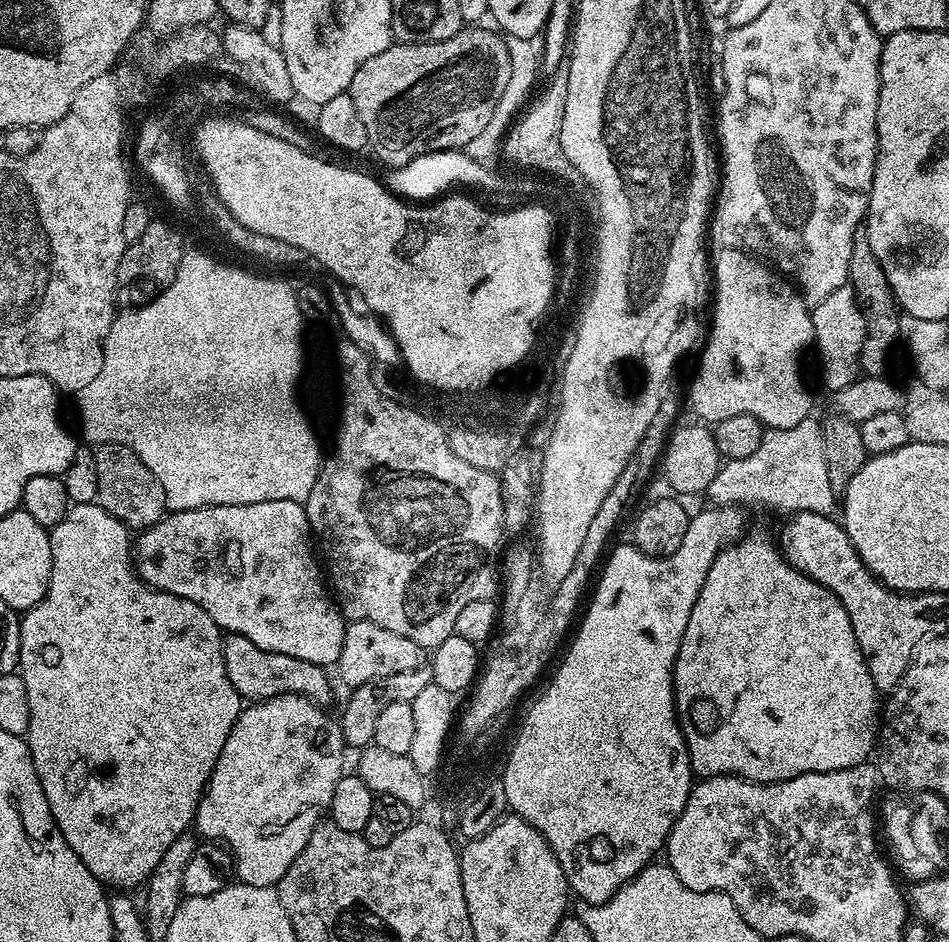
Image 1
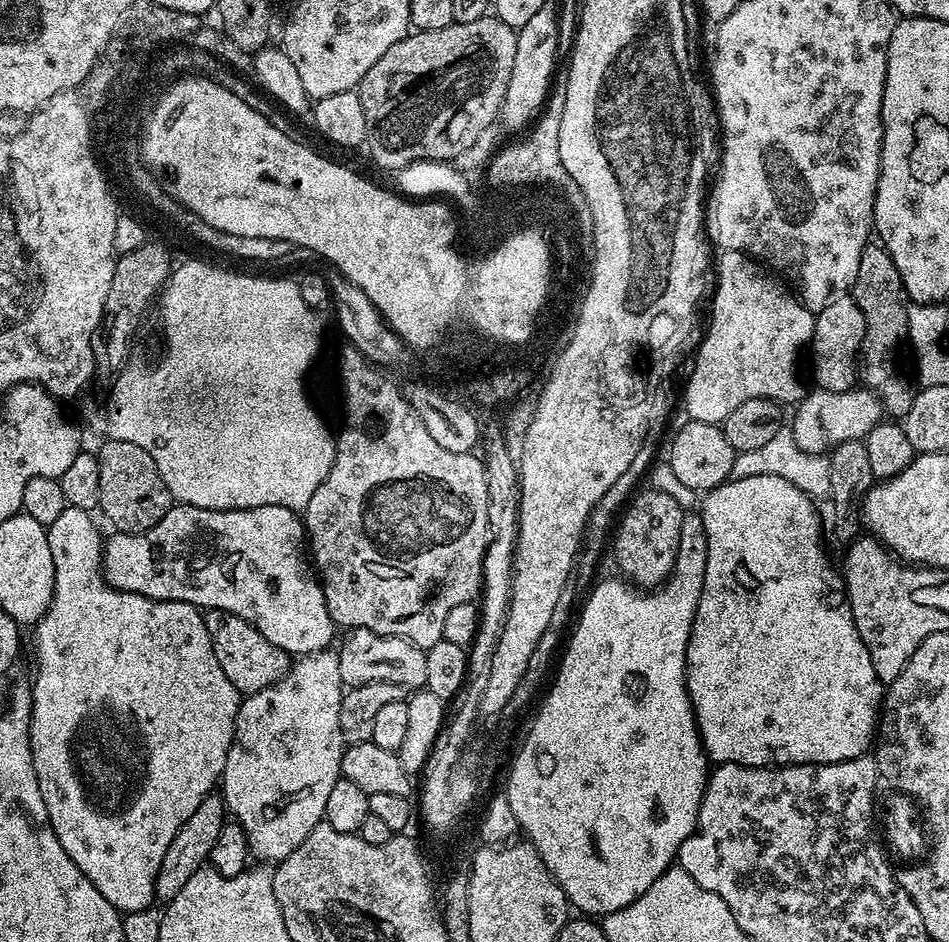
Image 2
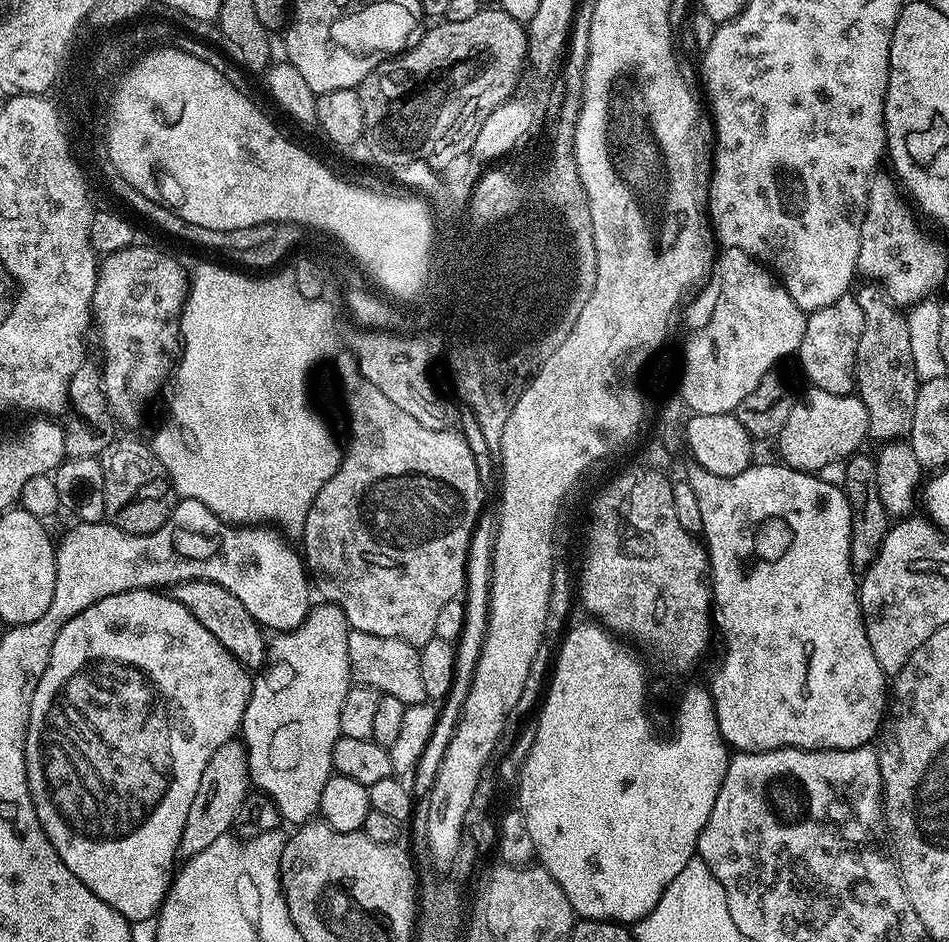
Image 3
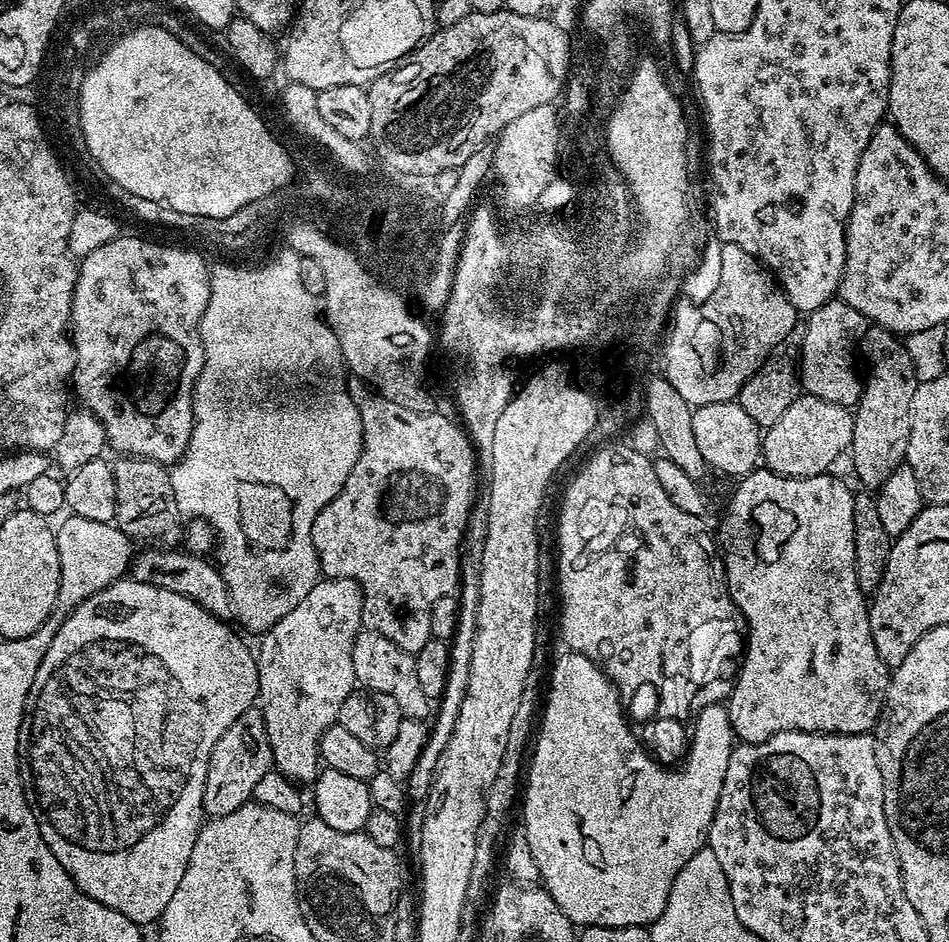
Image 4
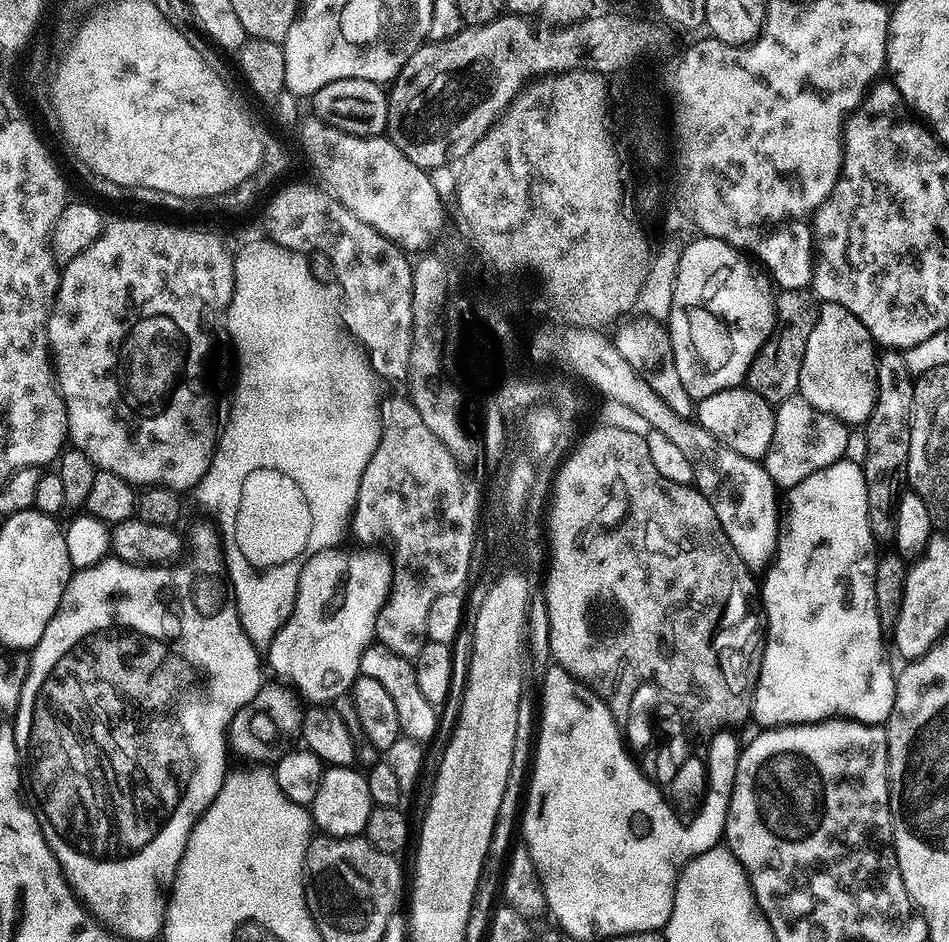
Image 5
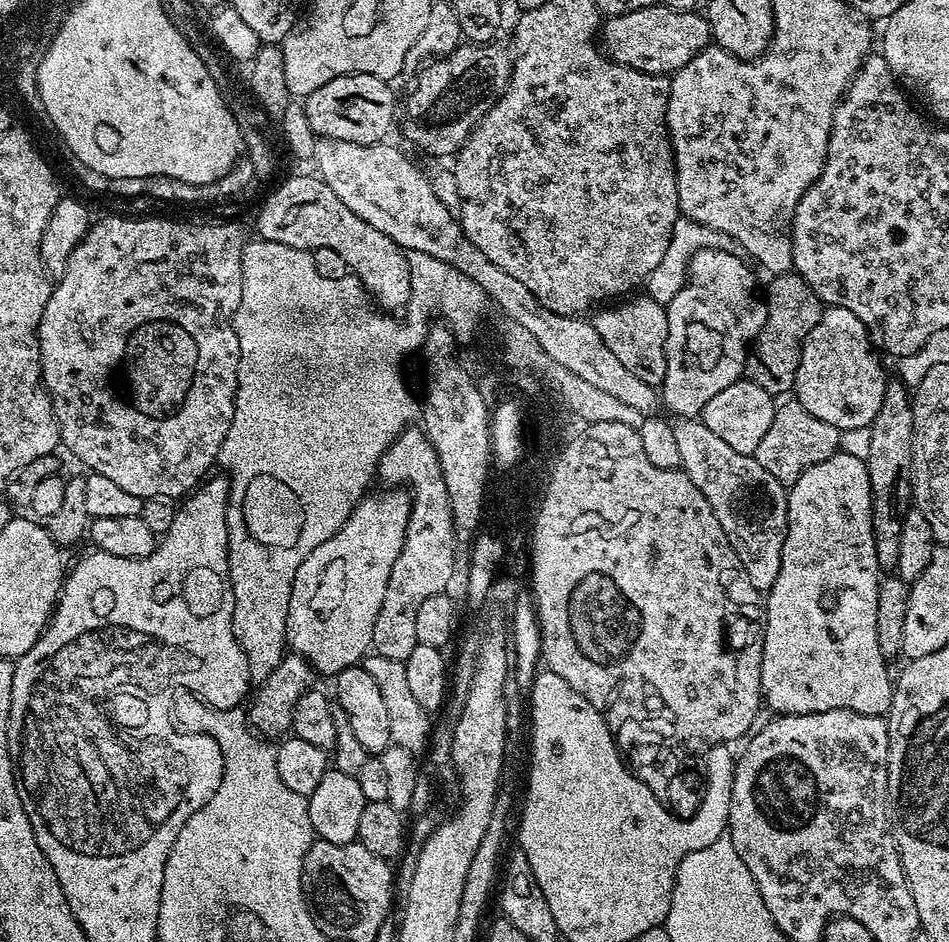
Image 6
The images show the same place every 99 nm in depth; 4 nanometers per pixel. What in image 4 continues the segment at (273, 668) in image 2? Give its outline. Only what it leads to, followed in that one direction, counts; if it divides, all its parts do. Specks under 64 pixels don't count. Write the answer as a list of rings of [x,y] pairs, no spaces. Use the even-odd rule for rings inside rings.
[[[144,546],[135,553],[130,565],[130,576],[133,580],[141,580],[147,584],[153,584],[166,590],[174,590],[174,594],[182,594],[198,606],[202,606],[210,614],[224,618],[232,611],[232,599],[228,593],[228,587],[224,581],[219,567],[211,564],[203,555],[176,548],[152,548],[156,546]]]

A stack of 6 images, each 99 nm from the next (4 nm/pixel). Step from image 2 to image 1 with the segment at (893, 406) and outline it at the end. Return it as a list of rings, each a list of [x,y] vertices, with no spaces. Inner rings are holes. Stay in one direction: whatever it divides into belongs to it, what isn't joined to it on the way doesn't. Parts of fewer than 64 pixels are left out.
[[[861,226],[854,234],[854,246],[850,246],[848,279],[866,322],[866,338],[860,351],[860,367],[869,376],[884,376],[887,373],[888,359],[892,356],[892,347],[900,340],[902,313],[890,290],[890,282],[886,282],[886,274],[878,258],[874,258],[874,250],[870,250],[867,227]]]

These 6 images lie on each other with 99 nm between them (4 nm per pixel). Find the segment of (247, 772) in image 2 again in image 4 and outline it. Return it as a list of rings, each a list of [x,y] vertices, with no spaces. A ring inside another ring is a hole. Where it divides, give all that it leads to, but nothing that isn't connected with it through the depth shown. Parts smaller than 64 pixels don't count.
[[[346,576],[321,578],[316,581],[316,585],[312,587],[310,594],[306,594],[306,598],[302,598],[302,602],[298,602],[298,606],[294,606],[294,610],[290,610],[290,614],[286,614],[286,618],[279,620],[274,627],[270,629],[270,637],[272,636],[272,640],[262,641],[260,644],[260,652],[258,648],[258,663],[260,666],[259,699],[262,701],[262,704],[264,700],[262,715],[264,717],[264,726],[268,731],[268,741],[272,747],[272,762],[275,771],[293,782],[301,782],[300,780],[308,780],[308,782],[315,781],[318,775],[318,769],[322,764],[320,758],[320,735],[323,734],[329,726],[337,723],[339,707],[342,706],[342,702],[345,702],[347,696],[357,687],[358,681],[354,674],[354,658],[352,657],[352,651],[354,650],[354,638],[356,637],[356,633],[361,631],[362,628],[360,615],[362,614],[363,605],[364,595],[362,594],[360,585],[356,583],[355,579]]]

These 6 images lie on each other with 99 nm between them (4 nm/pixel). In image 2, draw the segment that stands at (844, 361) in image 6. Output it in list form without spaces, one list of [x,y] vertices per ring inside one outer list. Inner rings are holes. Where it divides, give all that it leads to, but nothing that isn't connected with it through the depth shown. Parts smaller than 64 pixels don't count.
[[[851,295],[843,296],[838,298],[834,302],[830,302],[830,306],[826,306],[826,310],[815,313],[816,325],[812,331],[812,338],[810,341],[810,349],[812,348],[812,376],[816,379],[814,382],[816,388],[821,388],[822,390],[830,390],[831,392],[845,392],[851,388],[857,387],[858,384],[858,357],[860,354],[860,343],[864,337],[864,319],[862,318],[862,310],[853,302]]]

